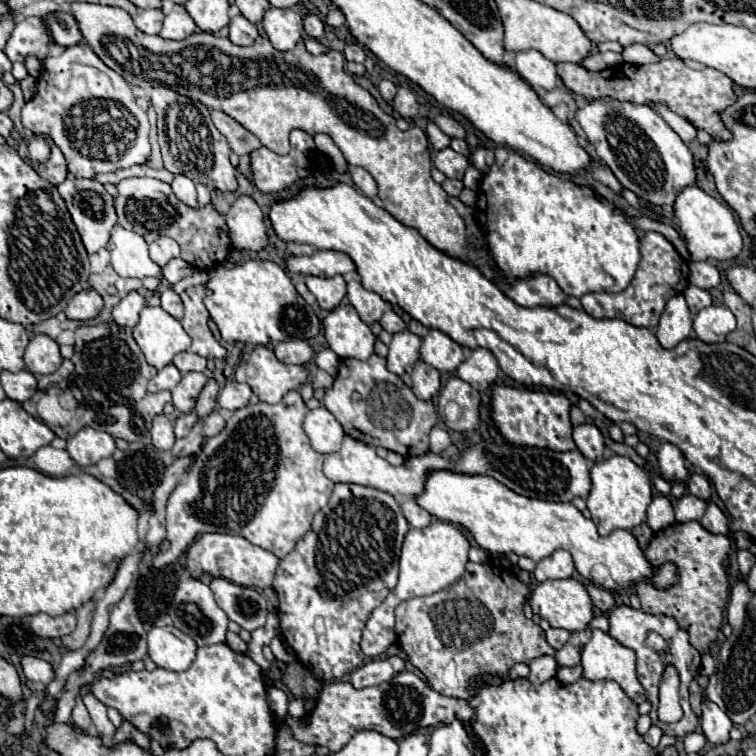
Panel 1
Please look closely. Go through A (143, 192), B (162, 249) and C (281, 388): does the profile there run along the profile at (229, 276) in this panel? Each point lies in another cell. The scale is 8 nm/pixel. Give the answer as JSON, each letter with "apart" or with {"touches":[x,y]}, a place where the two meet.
{"A":{"touches":[213,267]},"B":"apart","C":{"touches":[260,344]}}

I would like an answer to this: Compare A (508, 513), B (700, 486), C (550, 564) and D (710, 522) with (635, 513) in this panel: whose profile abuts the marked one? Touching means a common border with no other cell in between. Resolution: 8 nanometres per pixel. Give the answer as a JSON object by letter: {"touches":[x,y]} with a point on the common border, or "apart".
{"A":{"touches":[609,533]},"B":"apart","C":"apart","D":"apart"}

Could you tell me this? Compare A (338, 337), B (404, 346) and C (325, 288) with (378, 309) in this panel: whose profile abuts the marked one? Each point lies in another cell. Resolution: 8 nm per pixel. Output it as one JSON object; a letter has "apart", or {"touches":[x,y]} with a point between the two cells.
{"A":{"touches":[357,312]},"B":"apart","C":{"touches":[345,289]}}

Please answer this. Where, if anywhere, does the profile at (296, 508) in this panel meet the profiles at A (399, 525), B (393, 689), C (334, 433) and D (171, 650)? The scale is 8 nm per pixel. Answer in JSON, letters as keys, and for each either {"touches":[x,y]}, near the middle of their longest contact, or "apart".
{"A":{"touches":[311,523]},"B":"apart","C":{"touches":[308,436]},"D":"apart"}

